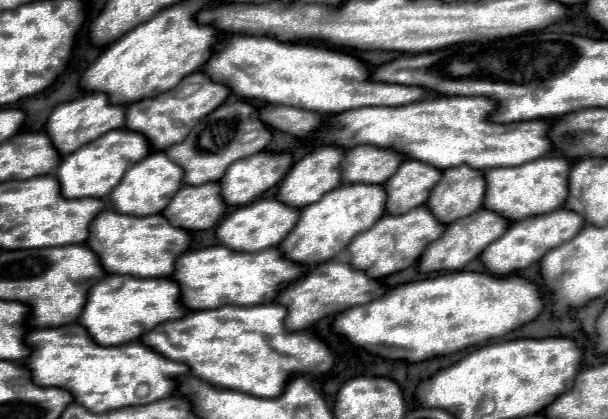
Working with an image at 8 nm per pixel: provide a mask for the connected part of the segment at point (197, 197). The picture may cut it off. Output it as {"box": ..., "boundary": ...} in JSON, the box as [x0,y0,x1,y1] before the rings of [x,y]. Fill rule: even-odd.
{"box":[164,183,224,231],"boundary":[[[218,183],[204,185],[182,185],[172,197],[172,201],[164,207],[164,217],[170,225],[186,229],[186,231],[204,231],[214,227],[224,215],[224,201],[220,197]]]}

